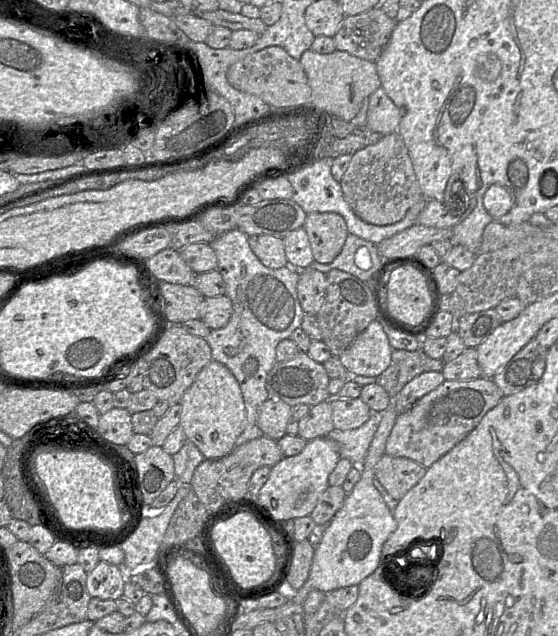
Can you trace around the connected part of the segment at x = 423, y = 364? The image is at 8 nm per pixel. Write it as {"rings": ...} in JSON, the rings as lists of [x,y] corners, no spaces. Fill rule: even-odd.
{"rings":[[[393,349],[389,367],[375,377],[375,382],[394,398],[413,378],[425,372],[442,372],[444,364],[442,359],[432,359],[422,349]]]}

